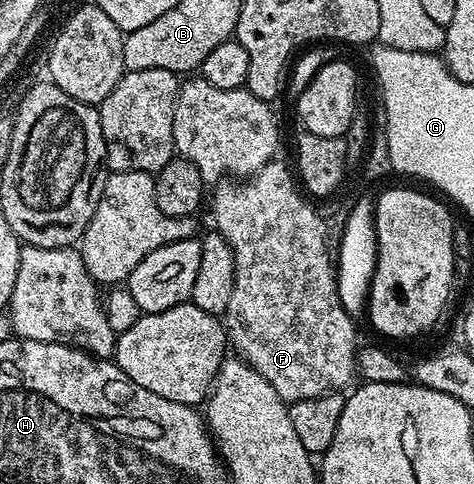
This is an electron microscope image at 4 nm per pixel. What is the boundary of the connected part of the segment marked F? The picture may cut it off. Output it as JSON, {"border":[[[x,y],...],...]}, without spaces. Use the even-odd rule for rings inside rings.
{"border":[[[273,159],[238,183],[214,186],[215,198],[211,201],[214,228],[229,243],[235,260],[233,295],[225,314],[230,344],[239,348],[238,356],[255,368],[284,403],[346,390],[346,385],[357,377],[357,325],[346,313],[338,294],[333,253],[327,250],[327,229],[288,169],[279,159]]]}

